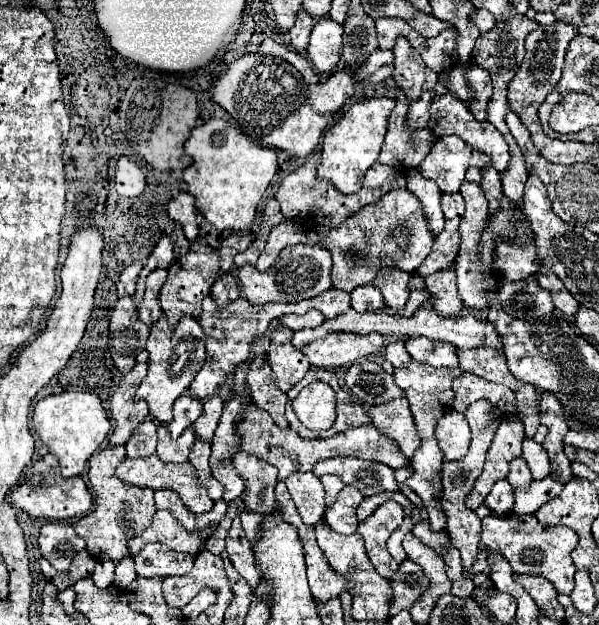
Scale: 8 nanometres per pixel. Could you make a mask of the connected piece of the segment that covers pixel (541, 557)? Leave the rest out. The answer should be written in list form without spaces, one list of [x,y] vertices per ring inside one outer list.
[[[531,514],[527,516],[509,516],[509,518],[497,518],[497,516],[485,516],[481,526],[481,546],[479,546],[479,558],[471,568],[471,574],[483,572],[489,574],[489,562],[483,554],[485,548],[491,548],[507,558],[515,574],[537,574],[547,578],[559,594],[571,594],[575,588],[573,574],[575,566],[571,560],[571,550],[577,546],[579,538],[571,528],[565,526],[547,526],[543,528],[539,520]]]

